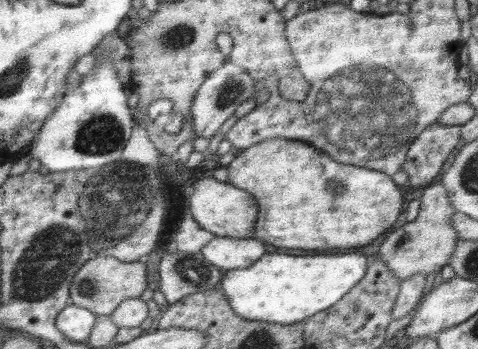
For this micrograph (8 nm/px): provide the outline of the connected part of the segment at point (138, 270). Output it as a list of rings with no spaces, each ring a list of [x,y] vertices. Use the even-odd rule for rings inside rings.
[[[96,254],[74,276],[70,286],[70,302],[81,308],[90,309],[98,316],[110,316],[125,299],[141,296],[145,288],[147,288],[147,270],[143,261],[123,262]]]

